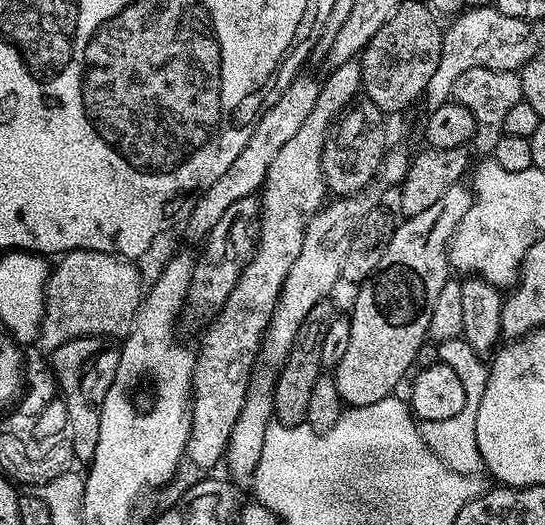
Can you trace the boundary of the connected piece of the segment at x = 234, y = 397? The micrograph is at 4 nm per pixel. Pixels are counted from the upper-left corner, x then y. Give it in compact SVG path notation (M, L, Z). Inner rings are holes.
M352 59L328 73L330 75L321 83L319 101L315 101L307 121L300 126L295 137L283 145L267 169L264 186L259 191L260 211L255 227L253 260L250 263L248 260L242 266L239 281L235 281L235 287L212 316L213 324L205 331L201 351L199 347L196 352L189 443L177 474L160 488L162 504L178 503L188 487L206 478L212 472L209 470L222 462L231 429L235 427L239 409L247 397L249 381L259 361L261 341L269 327L273 310L277 307L283 281L287 281L287 273L291 273L291 265L295 265L295 257L299 257L299 249L303 249L307 225L326 202L327 188L321 176L321 150L330 138L331 128L338 122L339 116L358 98L361 91L361 65L357 59Z

